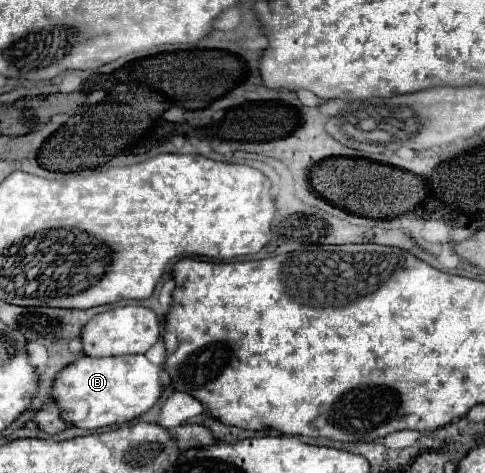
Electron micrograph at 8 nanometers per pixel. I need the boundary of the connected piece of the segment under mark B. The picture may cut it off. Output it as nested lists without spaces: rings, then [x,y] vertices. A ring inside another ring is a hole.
[[[142,353],[122,357],[80,357],[64,367],[52,387],[52,399],[64,423],[80,429],[100,429],[130,423],[146,413],[160,397],[160,365],[152,365]]]

